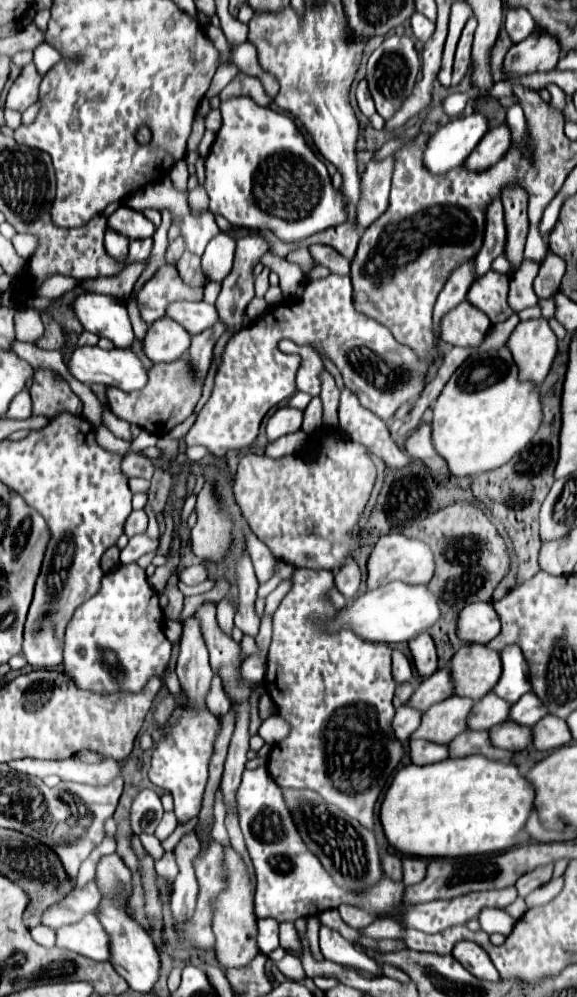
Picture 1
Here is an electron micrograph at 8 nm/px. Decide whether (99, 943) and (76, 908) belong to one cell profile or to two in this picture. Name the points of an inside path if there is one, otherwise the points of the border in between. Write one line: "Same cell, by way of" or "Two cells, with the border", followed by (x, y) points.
Two cells, with the border (56, 930), (63, 928), (67, 925), (79, 924), (79, 921), (82, 921), (87, 915), (91, 914), (97, 916)

